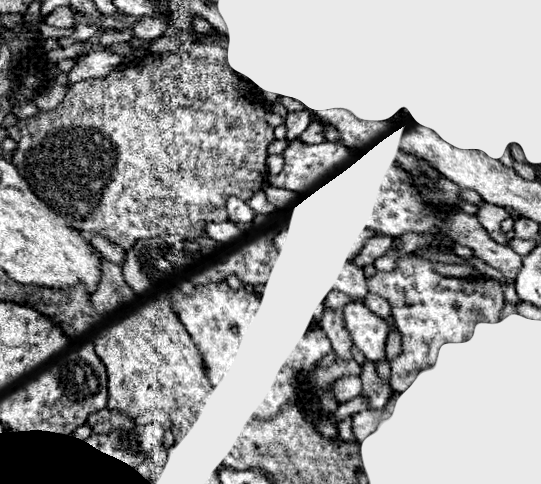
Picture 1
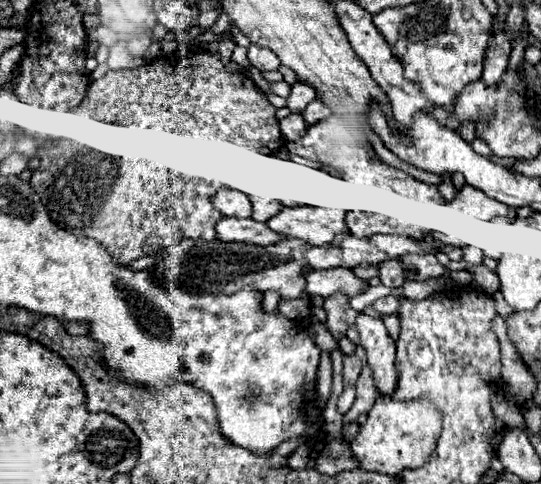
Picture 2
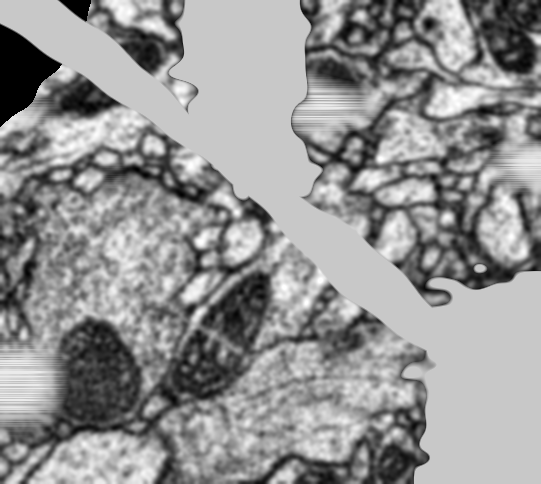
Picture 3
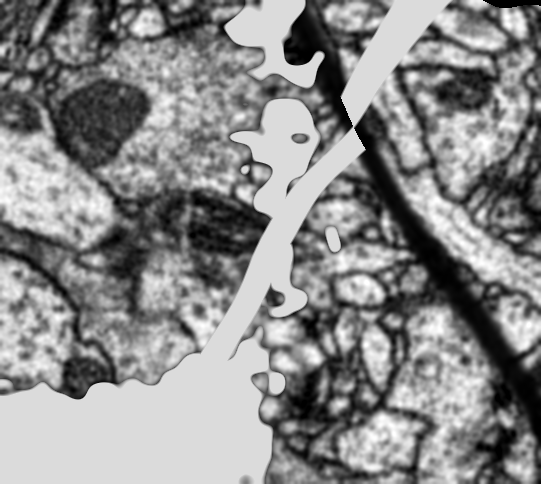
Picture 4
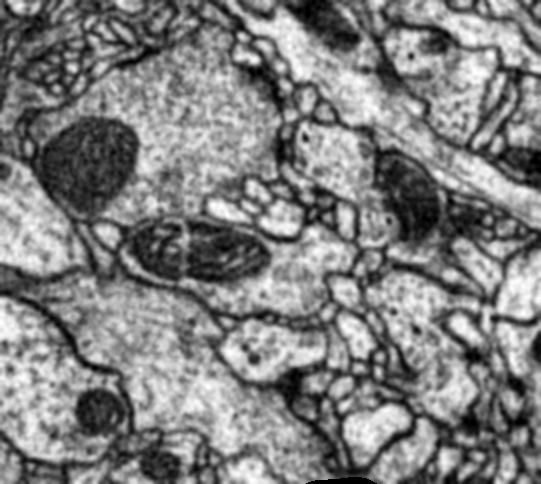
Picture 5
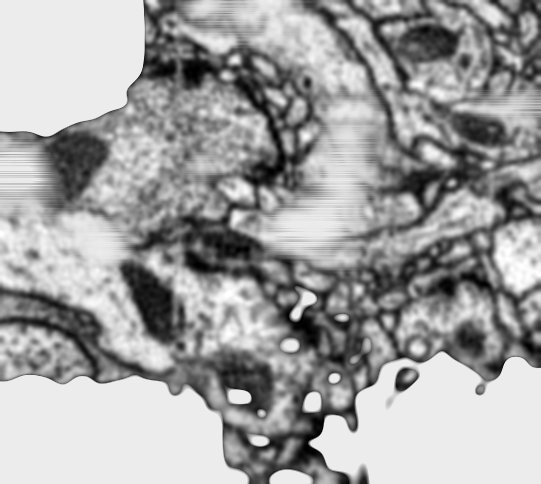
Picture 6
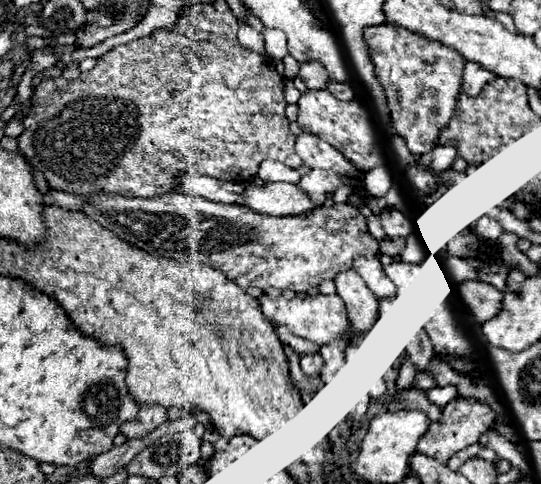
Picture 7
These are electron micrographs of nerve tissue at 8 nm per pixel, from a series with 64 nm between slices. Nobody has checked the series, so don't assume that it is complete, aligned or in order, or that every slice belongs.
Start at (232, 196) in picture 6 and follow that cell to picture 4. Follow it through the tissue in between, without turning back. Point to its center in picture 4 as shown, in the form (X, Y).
(262, 174)

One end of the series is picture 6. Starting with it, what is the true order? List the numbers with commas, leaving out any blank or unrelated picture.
6, 2, 4, 1, 5, 3, 7

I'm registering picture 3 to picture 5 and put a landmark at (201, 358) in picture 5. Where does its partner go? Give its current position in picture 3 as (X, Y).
(322, 379)

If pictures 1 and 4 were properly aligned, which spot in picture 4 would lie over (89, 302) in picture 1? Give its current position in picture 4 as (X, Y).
(84, 253)

